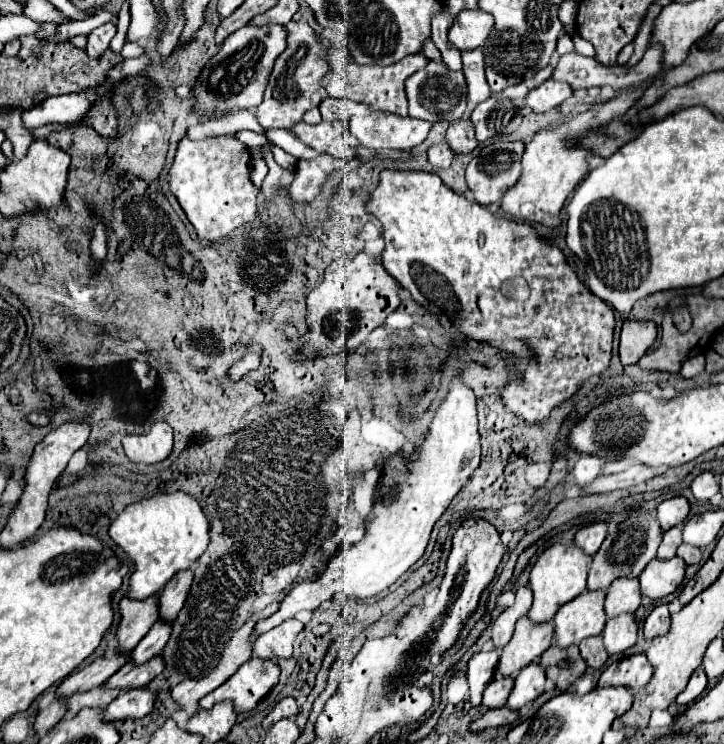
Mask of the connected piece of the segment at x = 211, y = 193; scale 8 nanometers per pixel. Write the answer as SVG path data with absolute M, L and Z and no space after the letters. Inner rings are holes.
M184 137L170 169L170 189L202 241L218 241L256 217L258 189L250 183L250 153L236 137L192 141Z

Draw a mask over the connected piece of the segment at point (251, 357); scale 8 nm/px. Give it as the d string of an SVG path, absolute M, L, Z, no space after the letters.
M252 343L248 351L226 371L226 377L230 381L240 381L248 371L254 371L260 365L260 355L262 355L262 347L258 343Z

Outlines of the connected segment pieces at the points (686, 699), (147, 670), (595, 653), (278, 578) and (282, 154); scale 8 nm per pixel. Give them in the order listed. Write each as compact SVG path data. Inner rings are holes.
M698 667L698 669L692 673L692 677L690 677L690 681L688 681L688 685L686 685L686 689L678 695L676 701L678 701L680 705L688 705L688 703L696 701L696 697L706 689L706 685L708 685L706 671L704 671L702 667Z
M162 655L152 657L150 661L142 663L142 665L134 665L132 661L126 663L118 673L114 673L108 681L106 681L106 689L136 689L136 687L144 687L148 685L158 673L162 673L164 669L164 661Z
M602 635L584 639L584 641L580 643L580 653L582 653L582 657L586 659L588 667L594 667L594 669L600 669L600 667L608 661L606 647L602 645Z
M290 563L290 565L284 565L276 571L270 571L264 581L262 581L262 589L264 593L268 595L276 595L276 593L282 593L288 585L294 583L294 579L298 577L298 571L300 571L300 563Z
M270 145L270 151L272 151L272 155L274 155L274 159L276 159L276 163L280 165L280 167L284 167L284 169L294 169L294 157L292 155L288 155L284 149L280 149L278 145Z

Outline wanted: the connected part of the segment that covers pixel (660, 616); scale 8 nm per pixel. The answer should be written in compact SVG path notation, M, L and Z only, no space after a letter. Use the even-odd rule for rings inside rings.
M658 605L644 621L644 637L646 641L658 637L658 635L664 635L666 631L670 629L670 613L668 613L668 605Z

